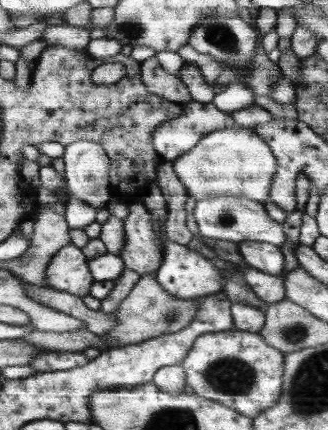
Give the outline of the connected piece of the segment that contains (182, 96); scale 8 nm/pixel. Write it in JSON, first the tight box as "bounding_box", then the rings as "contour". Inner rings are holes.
{"bounding_box":[140,55,192,105],"contour":[[[155,55],[144,60],[140,66],[143,68],[143,81],[153,94],[166,101],[182,105],[192,100],[188,88],[181,82],[178,75],[169,74],[163,70]]]}

